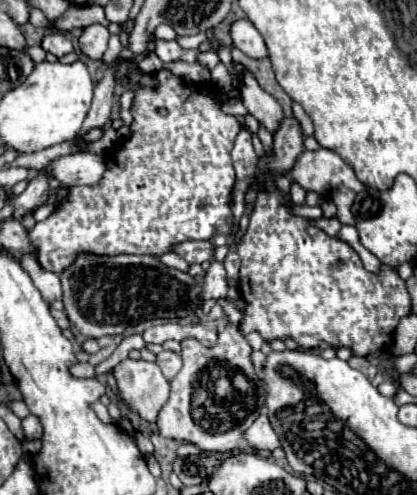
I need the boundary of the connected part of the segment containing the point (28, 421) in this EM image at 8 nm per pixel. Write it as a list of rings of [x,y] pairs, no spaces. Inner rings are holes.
[[[33,415],[25,417],[25,419],[21,421],[21,427],[23,427],[23,433],[25,433],[25,437],[27,437],[27,439],[39,439],[39,437],[41,437],[41,433],[43,433],[39,419],[37,419],[37,417],[33,417]]]

